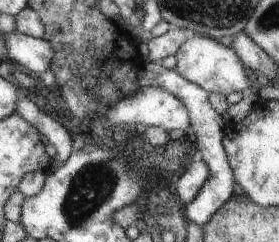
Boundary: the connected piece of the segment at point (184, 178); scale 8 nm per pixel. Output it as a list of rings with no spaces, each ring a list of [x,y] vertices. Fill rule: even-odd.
[[[195,157],[177,182],[177,196],[183,206],[189,206],[211,176],[207,163]]]

